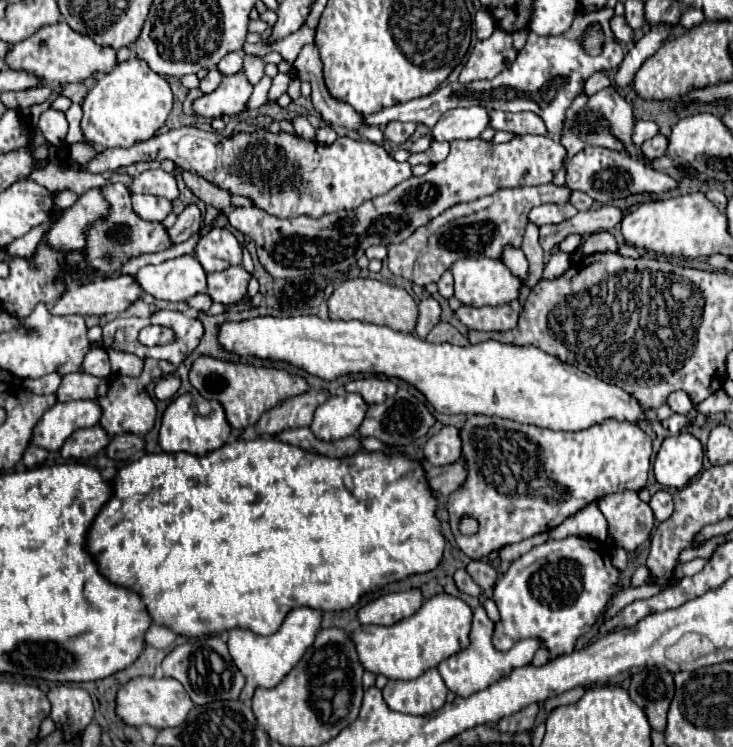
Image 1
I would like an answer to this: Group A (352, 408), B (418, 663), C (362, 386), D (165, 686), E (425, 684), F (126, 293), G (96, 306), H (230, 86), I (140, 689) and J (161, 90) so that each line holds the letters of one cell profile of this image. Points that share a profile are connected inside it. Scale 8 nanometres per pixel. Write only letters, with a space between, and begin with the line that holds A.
A
B
C
D I
E
F G
H
J

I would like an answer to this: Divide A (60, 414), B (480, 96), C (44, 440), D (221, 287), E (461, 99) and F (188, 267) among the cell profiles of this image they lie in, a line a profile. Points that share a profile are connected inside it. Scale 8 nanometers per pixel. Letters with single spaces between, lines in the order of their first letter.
A C
B E
D
F

